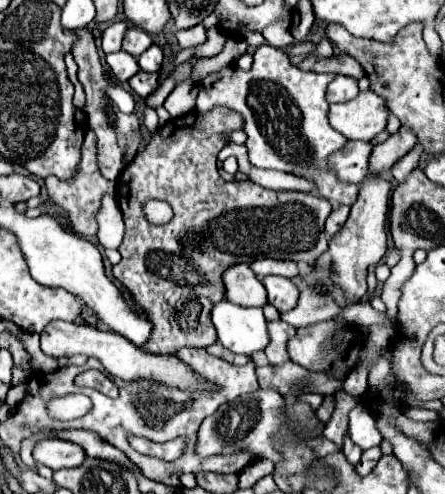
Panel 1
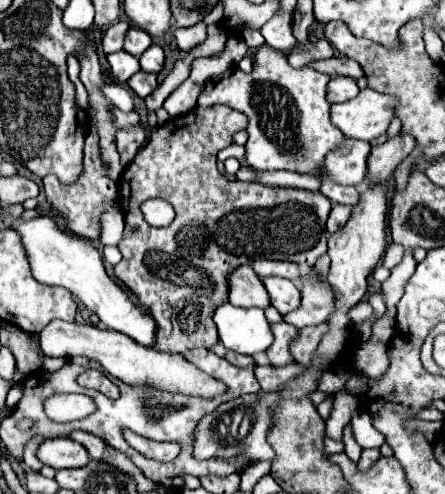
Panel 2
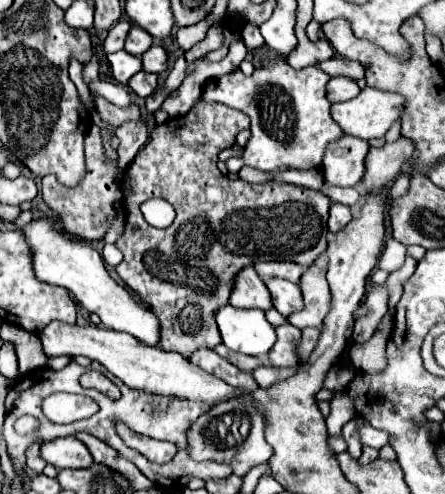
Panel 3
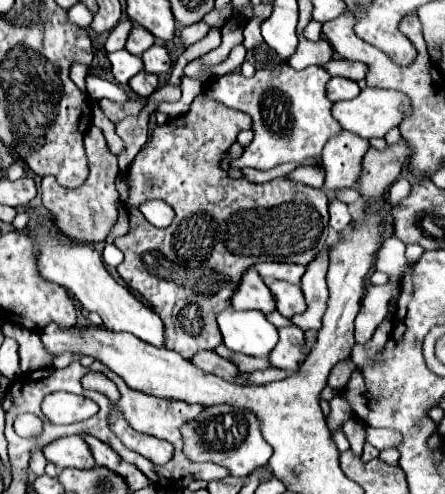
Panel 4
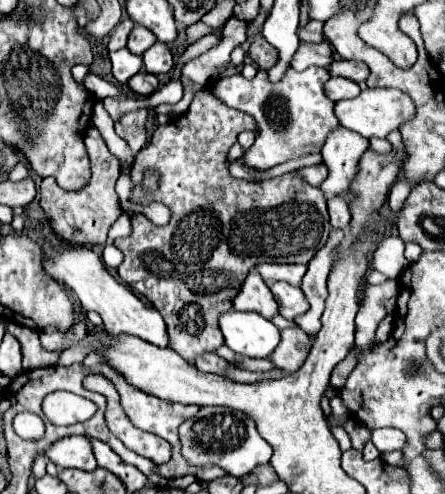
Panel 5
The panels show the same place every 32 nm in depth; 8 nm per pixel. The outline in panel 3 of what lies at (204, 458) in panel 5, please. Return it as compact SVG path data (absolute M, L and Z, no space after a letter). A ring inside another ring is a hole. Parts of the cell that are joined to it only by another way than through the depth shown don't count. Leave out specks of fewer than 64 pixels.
M244 396L244 400L228 400L216 404L210 412L200 416L196 424L188 432L188 444L190 444L190 456L194 460L220 460L226 464L232 464L236 468L234 474L244 476L252 464L268 462L272 458L272 446L264 438L264 412L252 404L254 400L250 396Z

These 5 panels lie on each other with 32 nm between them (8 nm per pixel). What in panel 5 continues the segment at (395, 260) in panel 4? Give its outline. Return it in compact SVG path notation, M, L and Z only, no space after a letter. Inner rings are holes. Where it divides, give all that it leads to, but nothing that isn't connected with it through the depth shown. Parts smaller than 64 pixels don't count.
M386 238L378 244L372 260L372 268L386 274L388 278L398 278L406 268L404 242L400 238Z

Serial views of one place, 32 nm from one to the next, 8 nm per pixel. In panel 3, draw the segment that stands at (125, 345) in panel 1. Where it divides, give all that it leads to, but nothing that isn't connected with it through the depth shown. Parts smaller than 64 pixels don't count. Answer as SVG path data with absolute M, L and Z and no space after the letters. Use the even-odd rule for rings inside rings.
M54 320L40 332L40 342L46 356L68 354L68 356L88 356L90 360L98 360L108 372L112 372L130 388L142 388L156 394L182 396L182 398L202 400L202 402L222 402L222 400L244 396L244 392L238 392L226 382L222 382L220 378L196 368L182 354L164 352L160 348L140 344L134 336L116 330L104 330L94 324L78 326L78 324L64 324Z

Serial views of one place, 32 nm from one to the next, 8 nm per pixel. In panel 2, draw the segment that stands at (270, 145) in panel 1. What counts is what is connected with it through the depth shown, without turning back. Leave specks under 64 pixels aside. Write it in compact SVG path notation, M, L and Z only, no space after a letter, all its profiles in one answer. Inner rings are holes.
M260 46L254 54L254 68L250 74L240 68L226 70L224 74L206 80L198 96L200 108L224 104L248 118L246 160L256 170L290 170L310 174L320 180L320 194L332 204L356 204L358 188L336 184L324 166L328 152L344 142L344 134L330 122L330 104L326 100L326 84L332 80L312 68L292 68L284 52L270 46Z

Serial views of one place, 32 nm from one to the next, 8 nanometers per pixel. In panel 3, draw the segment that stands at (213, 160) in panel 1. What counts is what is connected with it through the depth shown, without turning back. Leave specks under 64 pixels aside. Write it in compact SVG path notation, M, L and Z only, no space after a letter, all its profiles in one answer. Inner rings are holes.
M198 100L188 114L170 118L168 122L156 126L148 144L136 154L136 160L132 160L120 178L124 188L122 202L126 210L126 230L116 242L116 248L124 254L124 260L116 266L116 272L160 320L158 348L178 352L182 356L192 354L198 348L214 348L222 342L214 314L220 306L228 304L232 280L240 268L250 266L256 260L282 260L310 266L320 254L326 252L326 222L330 210L328 196L288 184L248 184L244 180L228 180L228 176L218 170L218 152L230 148L236 134L246 130L250 122L228 120L228 112L232 110L234 108L222 104L200 104ZM150 198L164 198L174 206L176 220L172 226L154 228L144 220L140 204Z

